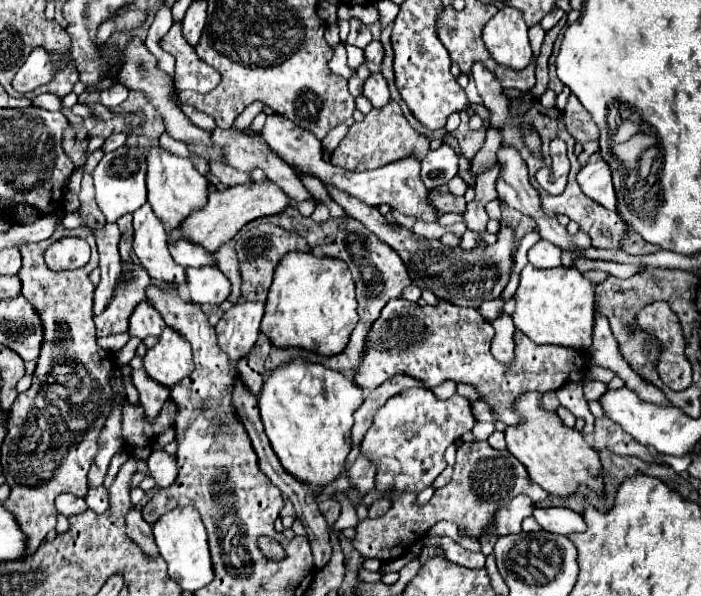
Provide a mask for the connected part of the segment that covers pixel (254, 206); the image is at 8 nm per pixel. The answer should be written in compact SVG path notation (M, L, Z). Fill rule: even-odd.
M265 180L265 182L259 182L259 184L233 186L233 188L227 188L227 190L211 190L207 204L201 210L193 210L181 222L181 226L171 230L171 242L177 242L179 238L187 238L193 244L203 246L207 252L213 252L221 244L231 240L247 222L261 218L261 216L277 214L277 212L285 210L287 204L289 204L287 194L271 180Z

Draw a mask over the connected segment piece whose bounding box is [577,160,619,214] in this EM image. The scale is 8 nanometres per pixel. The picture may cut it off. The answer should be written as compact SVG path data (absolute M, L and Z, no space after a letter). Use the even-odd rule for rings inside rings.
M593 160L581 168L577 174L577 182L581 184L581 190L601 206L607 206L609 210L617 212L617 192L611 180L611 168L605 160Z

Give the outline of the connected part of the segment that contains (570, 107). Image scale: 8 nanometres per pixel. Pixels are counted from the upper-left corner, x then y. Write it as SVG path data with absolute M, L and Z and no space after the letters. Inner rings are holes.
M573 94L569 96L569 102L567 102L563 114L565 114L565 126L577 142L585 144L591 140L599 140L597 124L591 120L591 114L581 106L581 102Z

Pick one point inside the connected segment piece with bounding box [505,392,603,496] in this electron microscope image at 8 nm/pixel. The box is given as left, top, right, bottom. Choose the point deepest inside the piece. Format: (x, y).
(557, 458)

